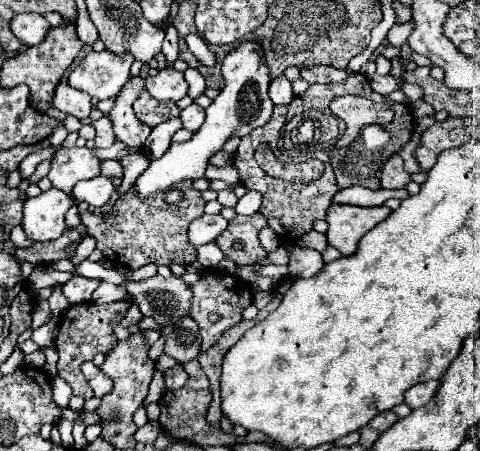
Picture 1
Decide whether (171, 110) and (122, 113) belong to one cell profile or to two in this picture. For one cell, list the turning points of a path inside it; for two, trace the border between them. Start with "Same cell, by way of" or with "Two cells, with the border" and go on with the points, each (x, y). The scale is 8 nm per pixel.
Two cells, with the border (145, 89), (135, 100), (133, 110), (137, 118), (143, 124), (148, 124), (152, 129)

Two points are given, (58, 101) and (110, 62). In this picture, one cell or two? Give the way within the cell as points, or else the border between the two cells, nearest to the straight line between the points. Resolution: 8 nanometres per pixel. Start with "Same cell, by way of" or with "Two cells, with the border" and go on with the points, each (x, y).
Two cells, with the border (67, 80), (67, 82), (73, 88), (76, 88), (81, 92), (86, 92), (92, 98)

